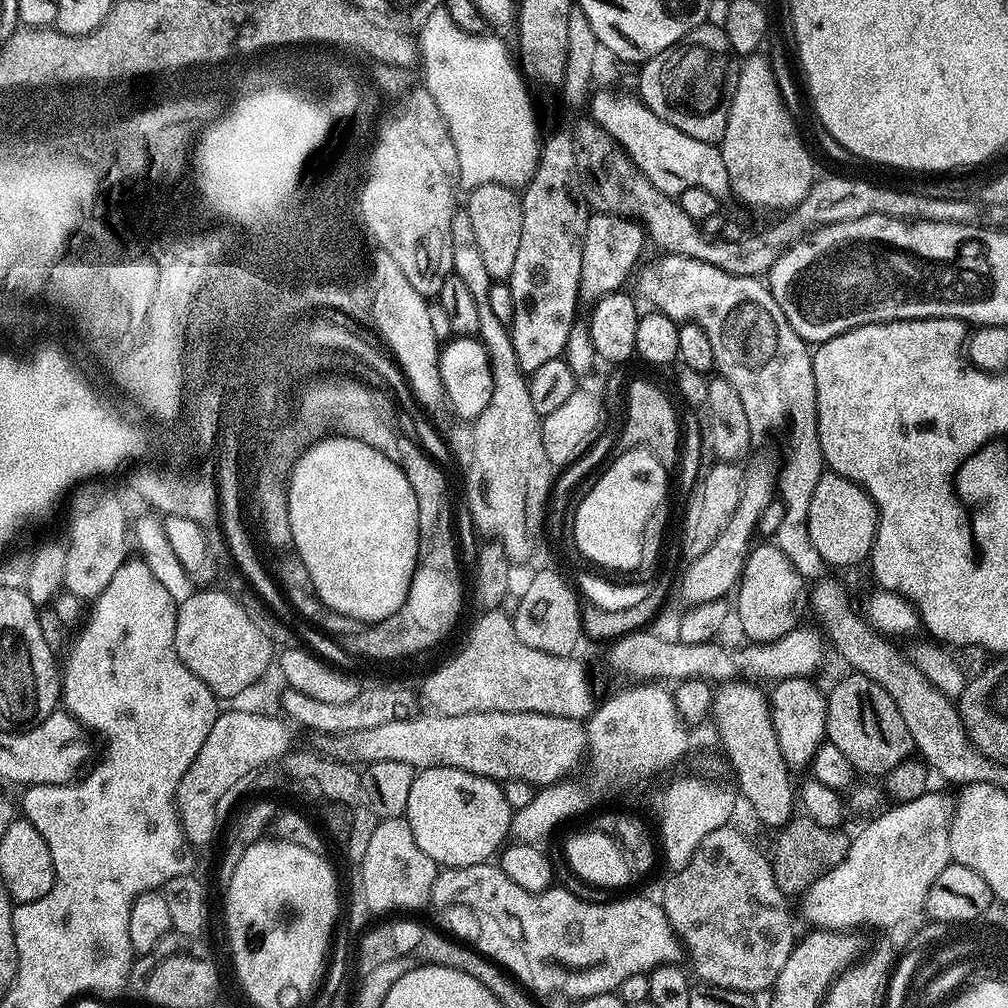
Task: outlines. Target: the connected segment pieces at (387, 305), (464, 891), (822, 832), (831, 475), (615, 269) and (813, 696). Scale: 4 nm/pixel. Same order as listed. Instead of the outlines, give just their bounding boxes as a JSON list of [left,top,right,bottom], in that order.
[[376,262,446,416],[430,862,682,1002],[770,814,851,898],[808,470,877,568],[579,215,646,302],[770,676,828,770]]

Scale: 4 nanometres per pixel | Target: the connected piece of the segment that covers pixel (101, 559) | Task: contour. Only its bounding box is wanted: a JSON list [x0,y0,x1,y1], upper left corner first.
[64,488,127,600]

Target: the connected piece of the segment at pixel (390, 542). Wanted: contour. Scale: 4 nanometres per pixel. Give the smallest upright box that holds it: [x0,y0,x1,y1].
[287,435,422,625]

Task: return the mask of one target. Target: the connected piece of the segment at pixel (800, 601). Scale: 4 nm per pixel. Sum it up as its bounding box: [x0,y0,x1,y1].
[734,542,810,644]

